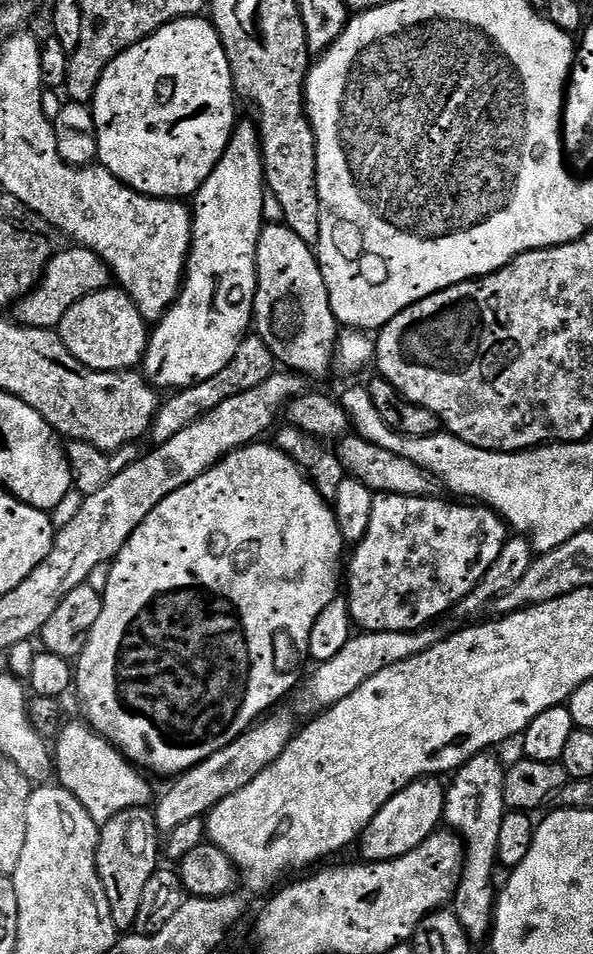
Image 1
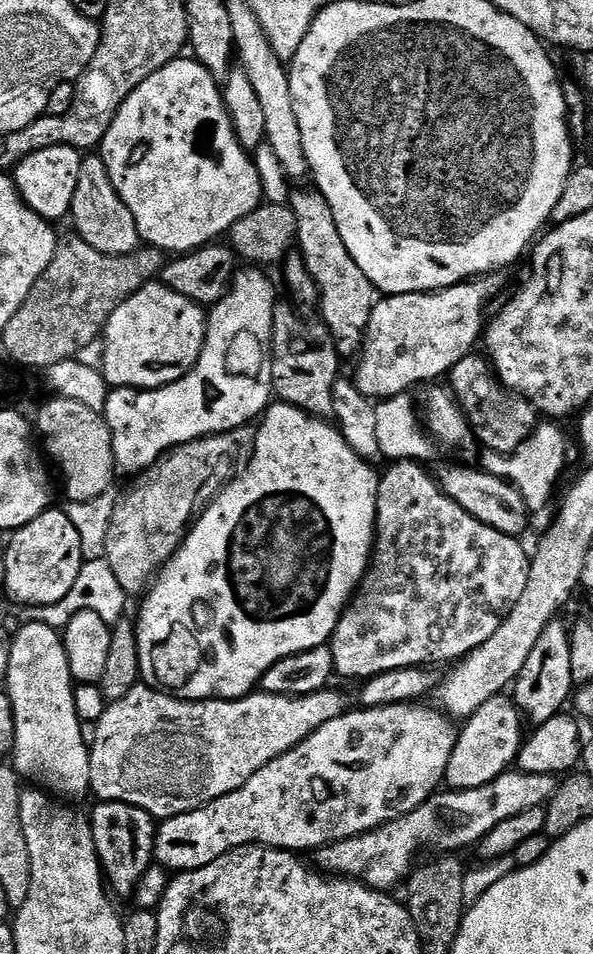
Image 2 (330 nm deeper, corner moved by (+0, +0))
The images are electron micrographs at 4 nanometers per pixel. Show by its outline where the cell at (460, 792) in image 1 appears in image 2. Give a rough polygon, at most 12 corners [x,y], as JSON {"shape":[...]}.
{"shape":[[570,628],[542,630],[510,689],[533,725],[561,715],[574,692]]}

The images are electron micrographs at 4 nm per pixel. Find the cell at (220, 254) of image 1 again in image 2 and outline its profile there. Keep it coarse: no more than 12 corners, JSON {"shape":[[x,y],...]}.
{"shape":[[256,266],[165,388],[109,391],[120,472],[269,407],[277,300]]}

